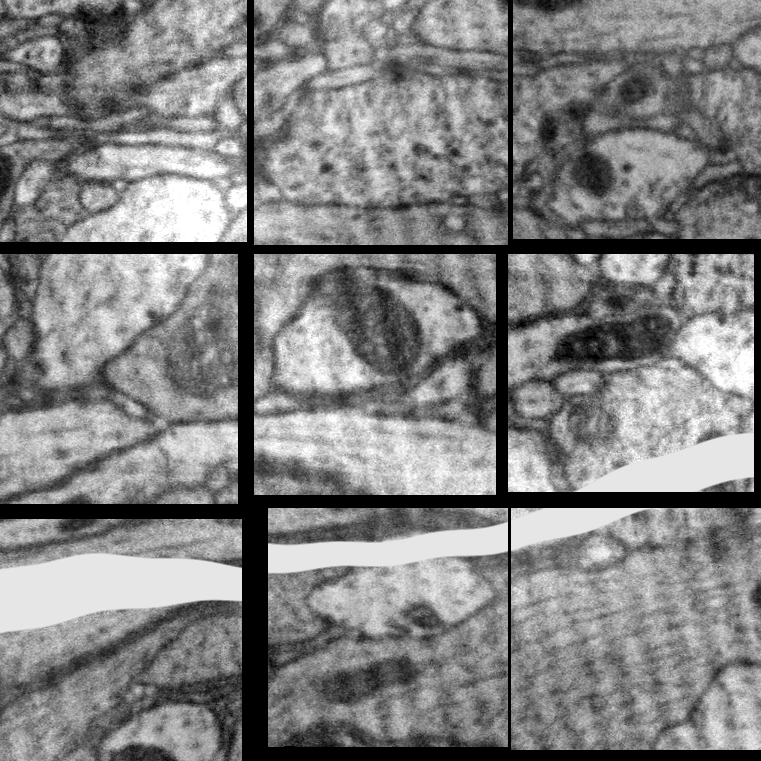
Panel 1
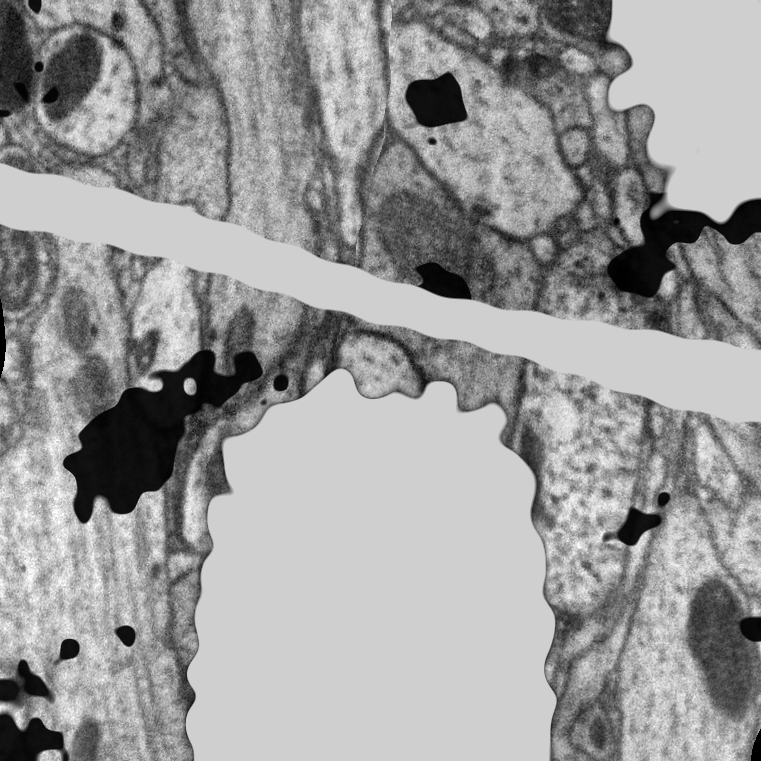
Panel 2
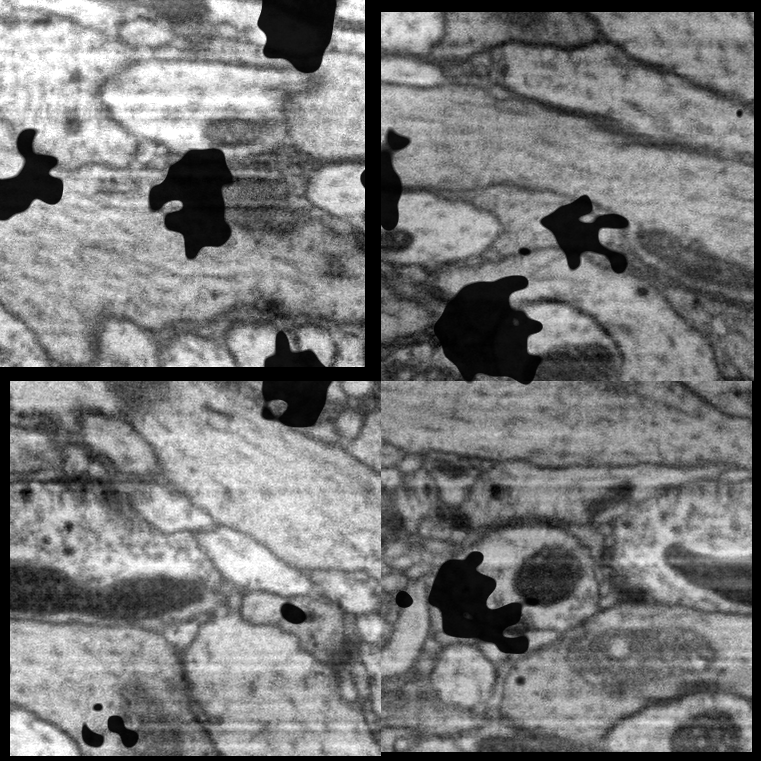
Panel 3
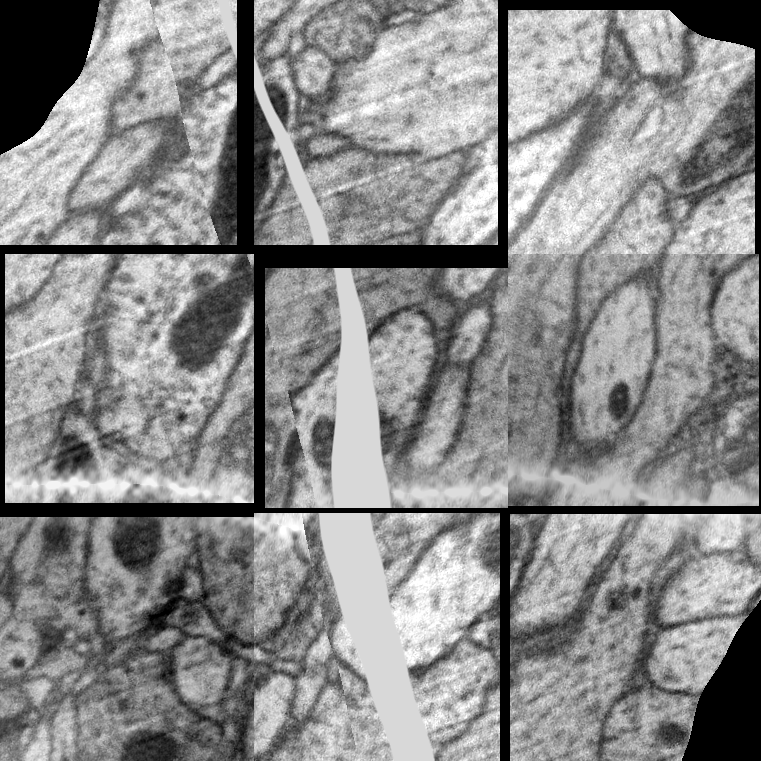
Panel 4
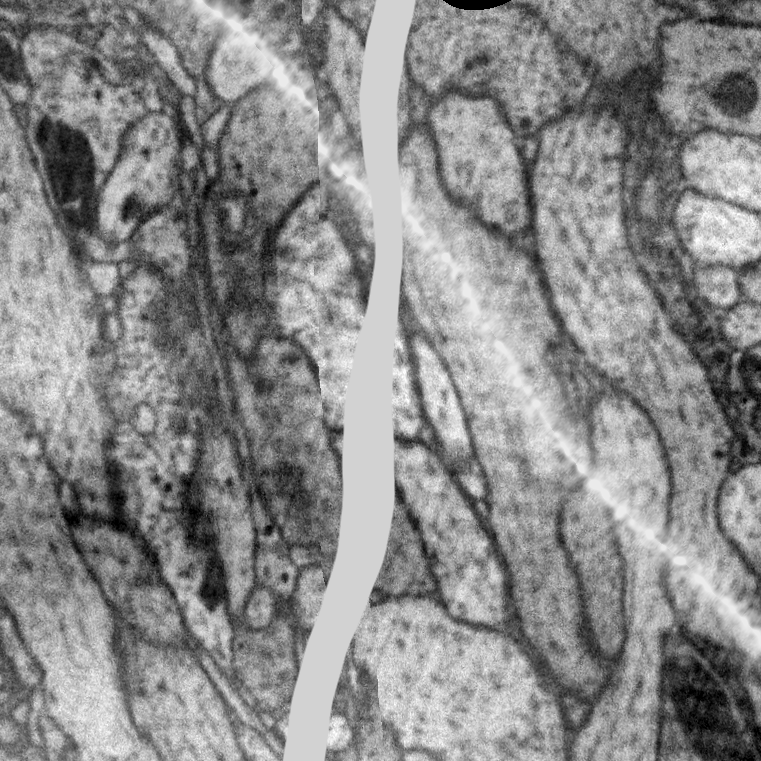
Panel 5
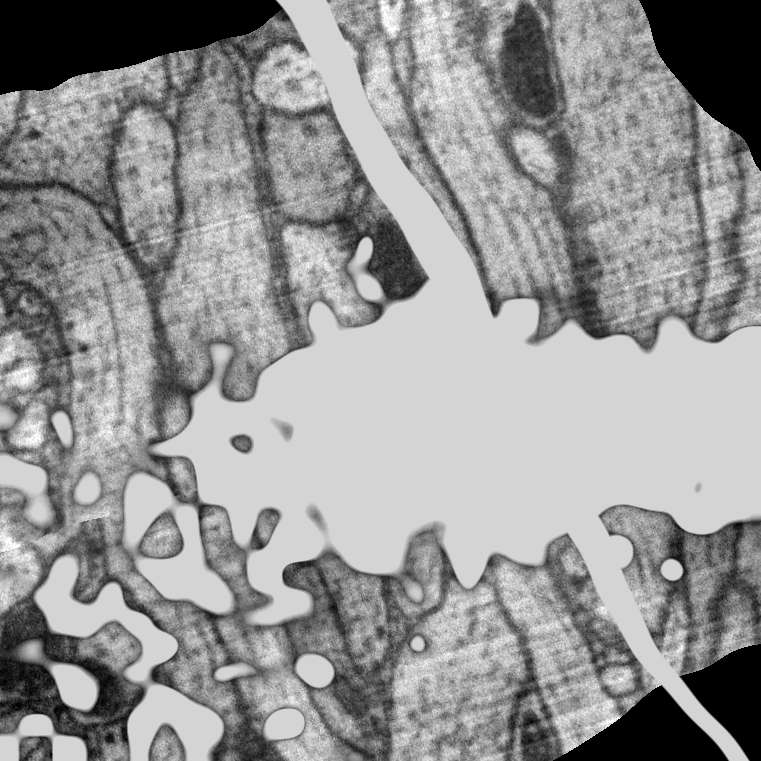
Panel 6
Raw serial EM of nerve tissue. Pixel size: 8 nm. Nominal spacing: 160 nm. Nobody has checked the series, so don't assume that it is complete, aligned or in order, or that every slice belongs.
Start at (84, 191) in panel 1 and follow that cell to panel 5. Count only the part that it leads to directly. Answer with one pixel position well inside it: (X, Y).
(262, 606)

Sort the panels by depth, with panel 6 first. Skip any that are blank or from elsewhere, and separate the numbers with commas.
6, 5, 4, 3, 2, 1

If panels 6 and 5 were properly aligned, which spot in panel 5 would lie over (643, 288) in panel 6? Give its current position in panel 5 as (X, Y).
(79, 408)

